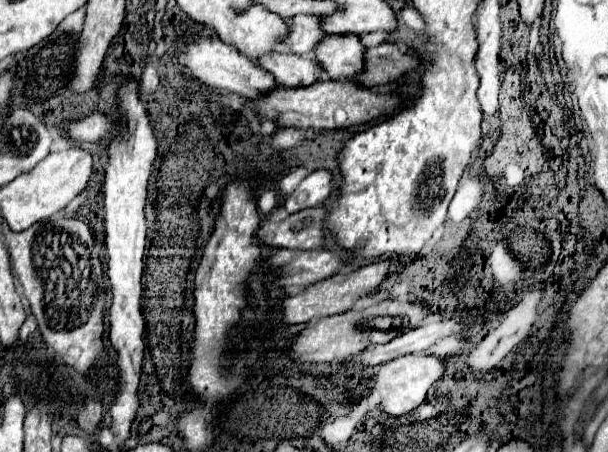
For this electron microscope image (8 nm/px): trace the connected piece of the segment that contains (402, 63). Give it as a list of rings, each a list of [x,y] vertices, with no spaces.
[[[381,43],[365,51],[365,69],[353,77],[363,87],[387,85],[419,65],[417,53],[401,53],[395,43]]]

